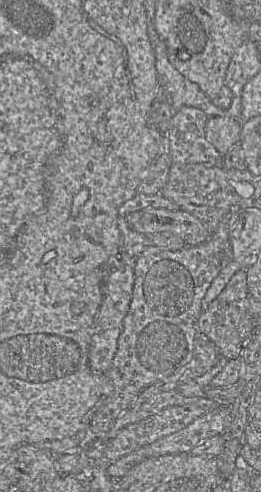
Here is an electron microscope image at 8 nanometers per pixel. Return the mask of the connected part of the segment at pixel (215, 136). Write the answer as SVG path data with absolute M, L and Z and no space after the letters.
M228 116L209 117L205 125L207 141L225 155L240 141L241 121Z

